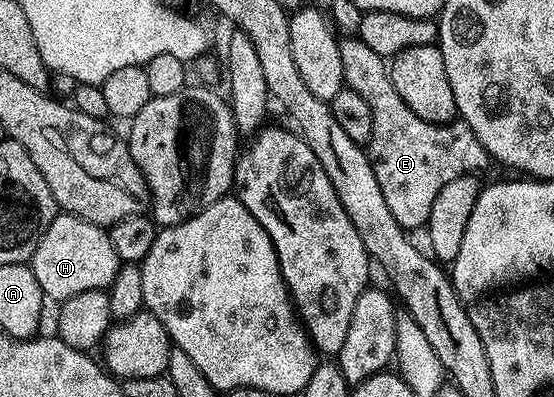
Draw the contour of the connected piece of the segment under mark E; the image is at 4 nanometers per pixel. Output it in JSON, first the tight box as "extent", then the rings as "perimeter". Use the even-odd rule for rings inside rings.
{"extent":[340,37,490,228],"perimeter":[[[359,37],[341,38],[340,52],[346,86],[359,93],[366,105],[370,105],[370,113],[374,113],[374,133],[366,150],[374,177],[378,177],[378,189],[382,189],[382,197],[386,197],[386,206],[400,227],[423,228],[438,192],[454,181],[454,177],[480,173],[490,163],[488,151],[482,141],[474,137],[474,129],[462,121],[431,123],[418,117],[418,113],[398,97],[385,56],[374,53]]]}

